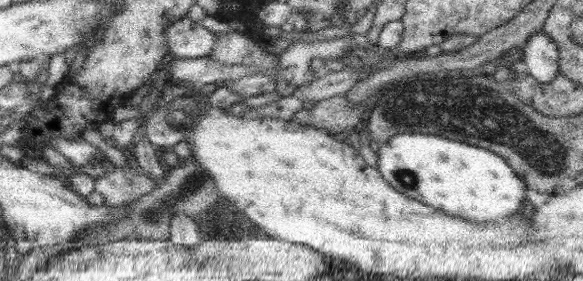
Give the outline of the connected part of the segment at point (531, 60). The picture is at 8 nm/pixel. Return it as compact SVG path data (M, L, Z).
M541 30L530 34L521 49L526 73L540 83L551 82L559 72L556 44Z

